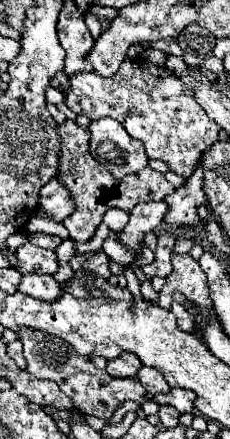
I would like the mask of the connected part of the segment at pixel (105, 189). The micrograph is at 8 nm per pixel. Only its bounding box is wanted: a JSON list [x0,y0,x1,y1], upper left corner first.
[55,120,175,242]

